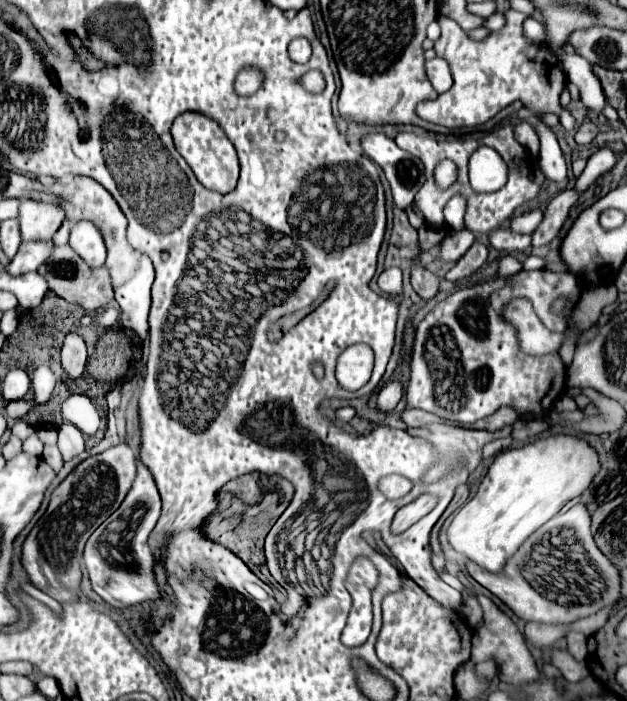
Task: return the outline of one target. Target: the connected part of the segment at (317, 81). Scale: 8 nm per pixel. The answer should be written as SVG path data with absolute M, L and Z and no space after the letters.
M317 70L310 71L302 76L300 84L306 86L308 90L312 90L312 92L318 92L318 90L324 90L325 88L325 80Z

